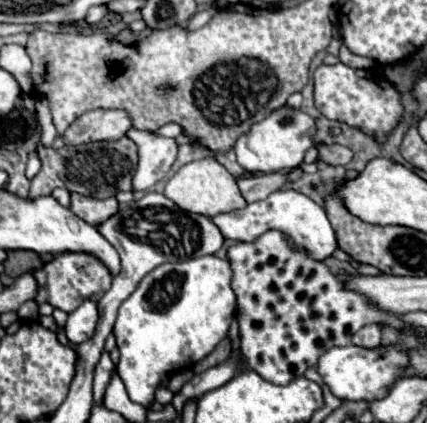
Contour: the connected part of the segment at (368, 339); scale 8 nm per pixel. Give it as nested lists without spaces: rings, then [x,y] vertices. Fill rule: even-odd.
[[[366,325],[362,327],[358,333],[352,335],[352,343],[360,345],[360,347],[378,347],[382,341],[382,333],[378,325]]]

